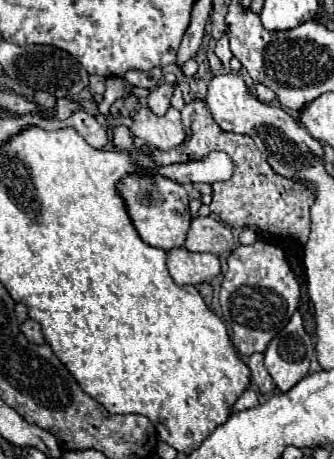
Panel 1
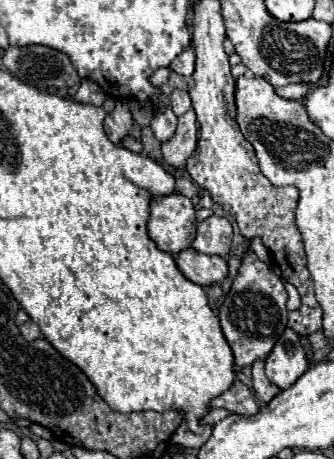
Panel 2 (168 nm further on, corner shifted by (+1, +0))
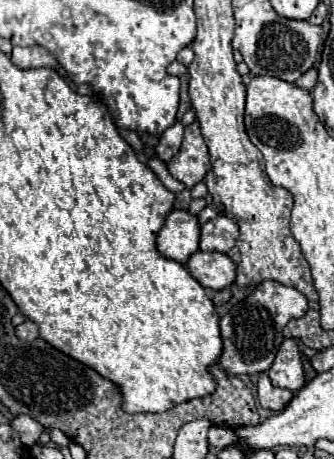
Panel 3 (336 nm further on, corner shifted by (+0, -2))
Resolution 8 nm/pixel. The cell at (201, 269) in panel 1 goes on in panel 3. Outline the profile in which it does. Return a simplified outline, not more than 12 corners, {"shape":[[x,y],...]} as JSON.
{"shape":[[197,251],[187,269],[205,289],[235,281],[237,265],[225,253]]}

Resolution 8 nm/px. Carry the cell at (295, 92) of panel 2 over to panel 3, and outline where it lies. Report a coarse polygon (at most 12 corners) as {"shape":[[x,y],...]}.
{"shape":[[315,69],[305,71],[297,81],[299,87],[311,91],[317,83]]}

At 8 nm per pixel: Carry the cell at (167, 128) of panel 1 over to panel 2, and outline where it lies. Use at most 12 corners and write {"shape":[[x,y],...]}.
{"shape":[[196,115],[178,117],[176,135],[162,143],[168,165],[184,169],[196,149]]}

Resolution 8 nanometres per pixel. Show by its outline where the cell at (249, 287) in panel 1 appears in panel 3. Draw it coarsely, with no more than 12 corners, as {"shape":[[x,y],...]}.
{"shape":[[265,281],[221,319],[219,365],[273,365],[283,327],[307,313],[297,289]]}

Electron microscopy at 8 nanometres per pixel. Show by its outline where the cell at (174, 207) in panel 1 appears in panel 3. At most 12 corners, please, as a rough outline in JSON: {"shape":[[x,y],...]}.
{"shape":[[175,209],[157,235],[163,257],[181,265],[199,249],[199,221]]}

